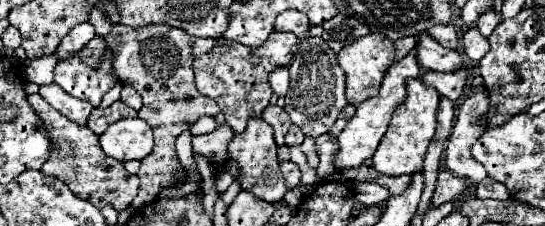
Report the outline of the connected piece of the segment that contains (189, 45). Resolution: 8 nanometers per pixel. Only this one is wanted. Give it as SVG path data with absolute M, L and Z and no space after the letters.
M115 25L107 35L109 51L113 51L113 71L125 85L137 89L143 99L143 107L139 117L149 123L155 133L155 147L151 155L141 161L141 169L137 177L141 179L139 195L131 203L135 209L149 205L155 201L157 193L165 187L177 187L183 183L183 167L179 163L175 151L175 139L187 131L199 117L211 115L217 117L221 113L219 105L209 97L203 97L193 83L193 59L205 55L213 49L215 39L201 39L183 33L183 29L175 29L169 25L145 25L139 29L131 29L129 25Z

